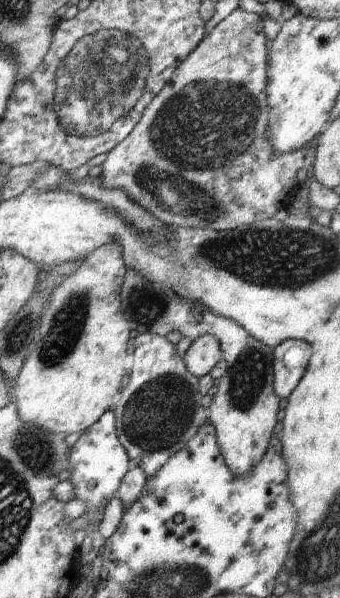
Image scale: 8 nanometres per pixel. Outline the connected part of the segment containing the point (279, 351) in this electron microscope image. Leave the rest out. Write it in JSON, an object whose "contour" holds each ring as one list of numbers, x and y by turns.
{"contour":[[288,339,272,348,272,390,279,400,289,398,301,380,310,356,307,342]]}

